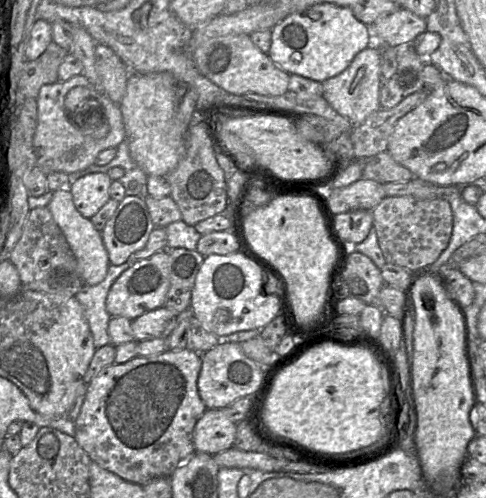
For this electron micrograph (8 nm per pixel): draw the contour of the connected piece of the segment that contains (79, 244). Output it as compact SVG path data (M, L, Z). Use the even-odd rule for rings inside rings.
M60 188L54 191L47 208L66 238L85 286L94 286L102 282L106 277L110 262L101 232L95 229L90 219L83 217L77 211L69 188Z

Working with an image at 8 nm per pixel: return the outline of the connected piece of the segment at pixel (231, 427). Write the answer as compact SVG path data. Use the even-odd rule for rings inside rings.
M207 409L193 431L196 452L215 455L232 448L236 424L224 415L222 409Z

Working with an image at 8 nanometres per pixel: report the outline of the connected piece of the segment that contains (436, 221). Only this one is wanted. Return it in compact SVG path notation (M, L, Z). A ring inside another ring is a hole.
M385 197L372 212L378 244L387 263L406 268L415 274L432 265L449 244L453 213L445 198Z

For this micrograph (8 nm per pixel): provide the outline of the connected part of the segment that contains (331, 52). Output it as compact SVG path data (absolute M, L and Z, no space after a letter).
M321 3L296 12L271 29L270 59L287 73L318 82L337 76L349 67L354 57L368 46L380 47L371 27L359 21L348 7Z

